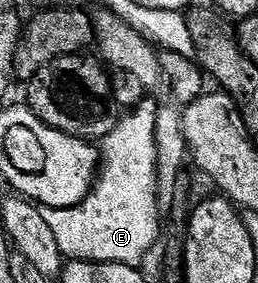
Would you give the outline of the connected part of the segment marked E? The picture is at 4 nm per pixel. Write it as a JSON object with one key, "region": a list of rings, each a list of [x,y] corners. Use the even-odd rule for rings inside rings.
{"region":[[[139,107],[132,115],[124,114],[107,138],[101,143],[101,170],[92,187],[76,207],[40,206],[41,217],[45,217],[49,229],[53,229],[53,237],[57,237],[57,245],[64,256],[71,261],[88,263],[129,263],[139,262],[150,253],[159,239],[159,182],[157,181],[157,145],[155,137],[155,111],[151,107]]]}

